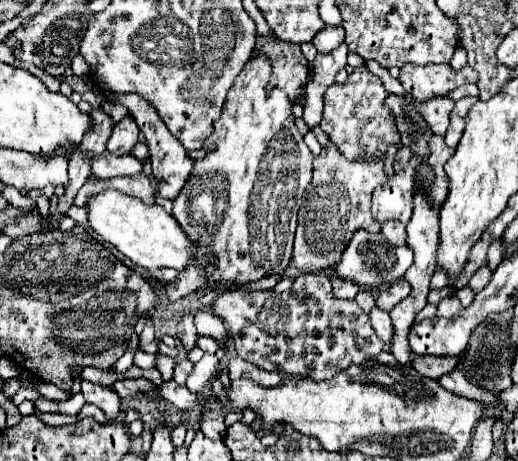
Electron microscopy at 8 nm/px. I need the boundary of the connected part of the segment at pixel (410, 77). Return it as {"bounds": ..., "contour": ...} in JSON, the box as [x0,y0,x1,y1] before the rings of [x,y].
{"bounds":[399,63,477,103],"contour":[[[405,63],[399,73],[399,81],[415,101],[423,103],[431,97],[447,95],[463,83],[477,83],[477,71],[465,65],[455,71],[449,63],[445,65],[413,65]]]}

